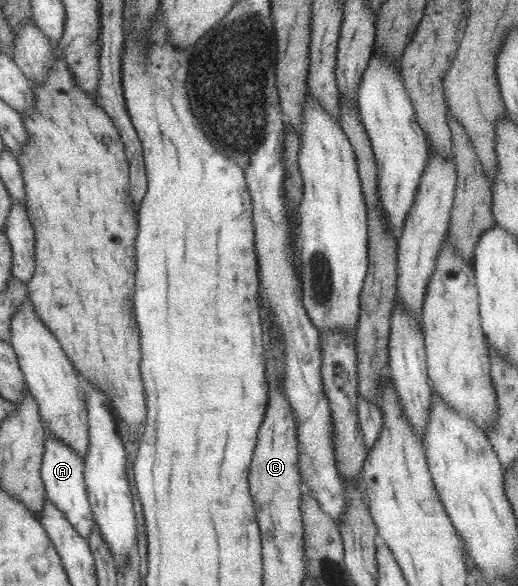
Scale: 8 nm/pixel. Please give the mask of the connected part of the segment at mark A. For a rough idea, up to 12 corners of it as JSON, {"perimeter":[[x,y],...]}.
{"perimeter":[[46,434],[45,498],[87,539],[95,526],[83,459]]}

